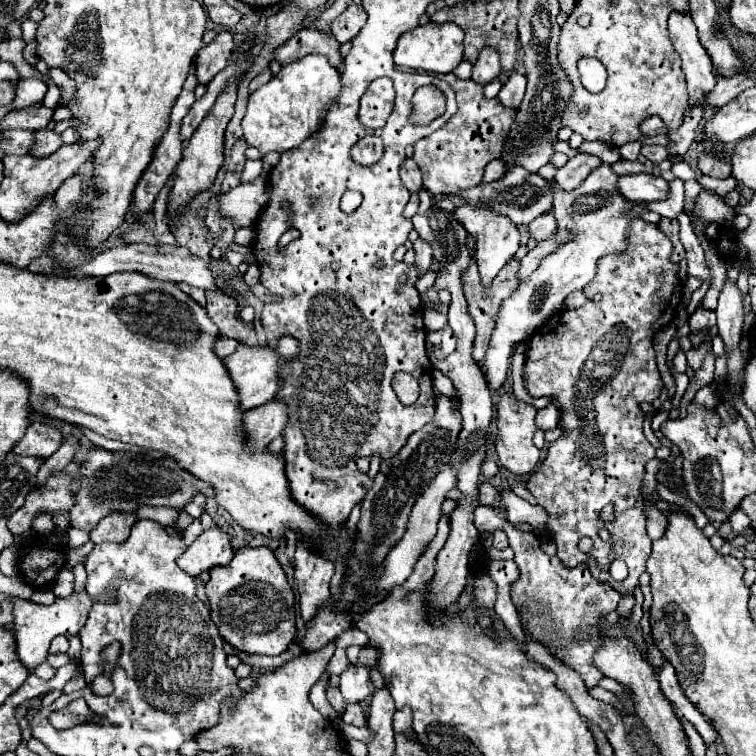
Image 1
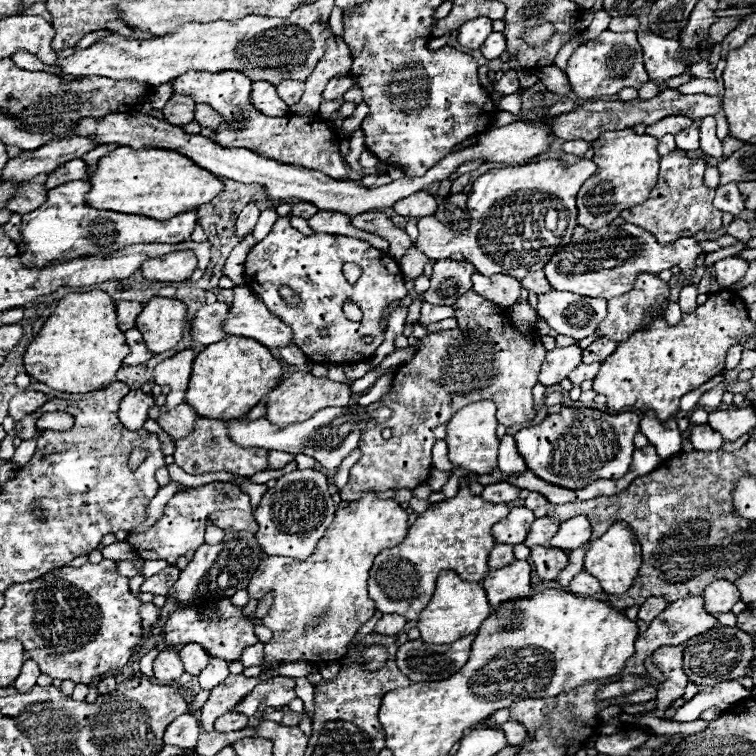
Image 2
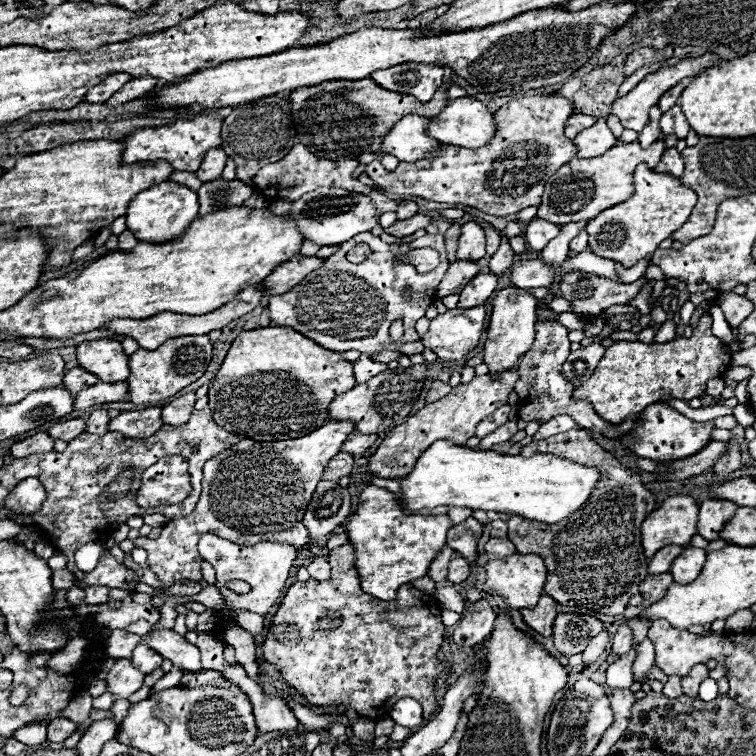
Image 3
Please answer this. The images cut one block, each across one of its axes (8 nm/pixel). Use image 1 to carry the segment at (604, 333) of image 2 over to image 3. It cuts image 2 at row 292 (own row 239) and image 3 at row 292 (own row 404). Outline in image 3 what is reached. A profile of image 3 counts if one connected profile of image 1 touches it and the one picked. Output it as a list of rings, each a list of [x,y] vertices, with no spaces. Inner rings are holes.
[[[568,272],[560,280],[560,294],[566,298],[576,314],[594,316],[616,304],[628,304],[642,290],[644,278],[632,284],[620,284],[596,274]]]

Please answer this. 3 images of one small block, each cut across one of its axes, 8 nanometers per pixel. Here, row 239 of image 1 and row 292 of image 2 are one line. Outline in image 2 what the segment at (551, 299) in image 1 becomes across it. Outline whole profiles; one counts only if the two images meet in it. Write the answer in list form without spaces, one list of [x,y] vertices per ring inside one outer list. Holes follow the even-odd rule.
[[[622,224],[616,228],[598,228],[594,232],[586,232],[580,240],[566,244],[552,260],[544,266],[544,274],[552,288],[568,290],[580,296],[590,298],[616,298],[634,288],[636,276],[646,272],[658,276],[662,270],[680,266],[684,276],[694,272],[694,262],[702,248],[696,244],[694,238],[680,238],[672,244],[658,244],[656,236],[644,232],[644,228],[636,228],[634,224]]]

